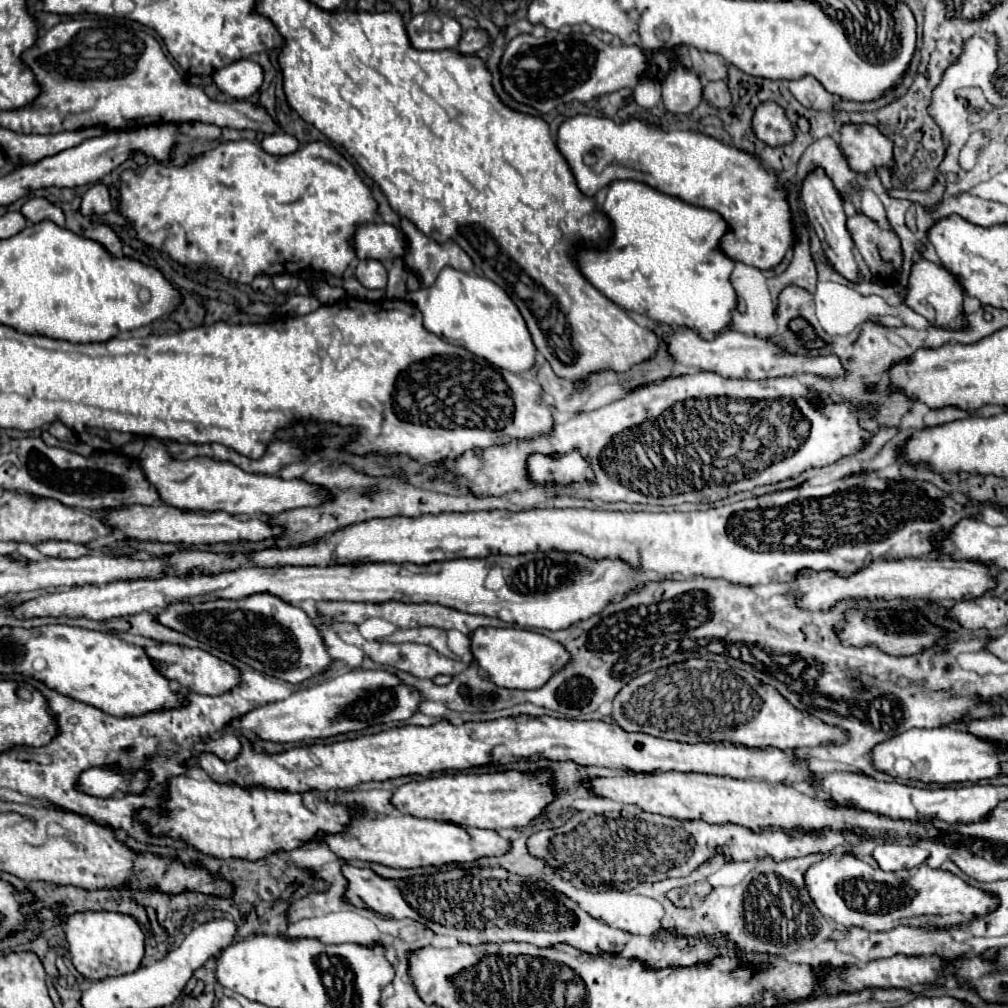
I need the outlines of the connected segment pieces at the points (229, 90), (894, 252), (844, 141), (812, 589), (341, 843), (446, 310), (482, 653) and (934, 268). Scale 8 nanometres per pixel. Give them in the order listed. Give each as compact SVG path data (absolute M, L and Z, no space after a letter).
M239 60L233 62L221 70L217 70L211 80L217 84L217 88L237 100L245 100L253 96L259 86L263 84L263 70L257 62L251 60Z
M855 212L847 218L847 230L871 274L887 276L893 266L901 266L899 236L891 228L881 228L869 216Z
M843 124L839 148L855 172L873 172L879 166L893 166L893 142L871 124Z
M901 558L875 560L863 570L841 576L833 570L803 570L789 582L789 596L803 610L829 610L841 600L891 600L891 598L921 598L921 600L971 600L995 588L989 568L981 562L951 560L951 558Z
M363 816L353 818L343 834L331 834L325 838L331 852L343 860L377 862L389 868L427 868L447 864L467 864L483 856L503 856L511 848L511 840L499 836L495 830L463 828L451 822L419 820L415 816Z
M445 266L439 272L439 276L433 282L433 286L409 292L405 296L405 300L411 302L415 308L419 308L423 312L423 326L431 334L439 334L439 338L443 338L445 342L451 342L455 346L463 346L469 352L473 352L475 356L487 358L491 364L495 364L495 366L499 366L503 370L517 372L517 374L519 372L527 372L535 364L535 344L531 340L531 334L527 330L527 324L525 324L521 312L517 310L513 300L507 296L507 292L501 290L495 282L491 282L485 276L465 274L461 270Z
M477 628L469 634L471 654L489 676L489 680L503 688L535 690L541 688L559 668L569 662L569 652L551 638L533 630L517 628Z
M919 258L913 262L911 266L911 274L909 274L909 286L907 286L907 296L905 296L905 306L909 306L911 310L915 310L917 314L921 314L923 318L927 318L927 304L931 306L933 314L929 318L929 322L933 326L941 326L941 328L951 328L951 330L959 330L965 326L965 316L963 316L963 292L961 286L955 282L955 278L951 276L951 272L947 272L943 266L929 262L925 258Z

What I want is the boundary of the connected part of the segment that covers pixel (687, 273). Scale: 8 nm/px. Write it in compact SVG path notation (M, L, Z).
M615 180L609 186L601 212L611 224L611 240L601 248L581 246L575 252L575 264L599 292L611 302L647 314L661 324L693 328L707 340L727 328L731 322L731 310L737 306L737 294L729 282L735 262L719 250L719 240L727 232L727 224L717 212L691 206L635 180Z

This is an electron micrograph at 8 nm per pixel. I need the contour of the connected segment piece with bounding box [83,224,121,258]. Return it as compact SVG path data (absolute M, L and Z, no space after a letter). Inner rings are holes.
M99 224L99 226L95 226L95 228L85 230L83 236L89 238L89 240L99 242L111 256L115 256L115 258L121 256L121 240L115 236L115 232L113 232L109 226Z

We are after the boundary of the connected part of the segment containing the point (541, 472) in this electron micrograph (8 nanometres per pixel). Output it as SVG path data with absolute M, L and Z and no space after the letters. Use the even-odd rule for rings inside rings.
M577 450L561 458L531 454L527 460L527 472L531 480L537 484L543 484L547 480L553 480L557 484L569 484L569 482L585 482L593 478L591 466Z

